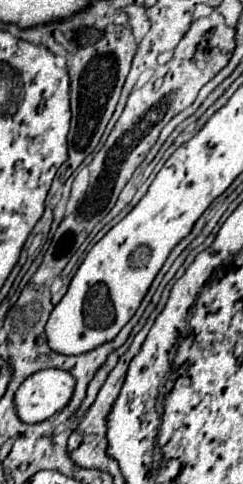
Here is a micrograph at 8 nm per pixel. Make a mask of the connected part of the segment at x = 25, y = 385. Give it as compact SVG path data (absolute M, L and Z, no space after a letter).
M48 368L28 376L16 390L16 410L20 420L28 424L44 422L70 402L76 380L70 372Z

